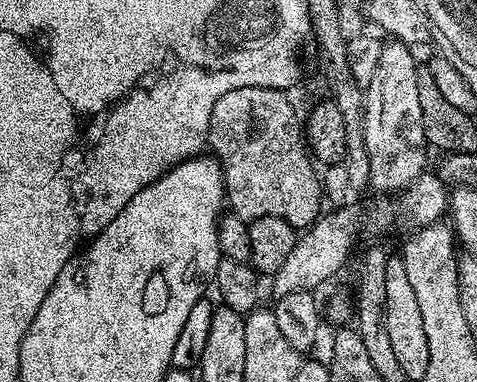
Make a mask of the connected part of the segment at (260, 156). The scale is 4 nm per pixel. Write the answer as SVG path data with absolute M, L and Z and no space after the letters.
M242 87L223 94L213 106L208 147L223 167L225 200L232 215L247 223L257 218L282 217L297 230L305 230L322 213L322 179L312 157L305 149L302 127L300 123L299 126L297 124L293 104L287 96L286 91L271 87Z

